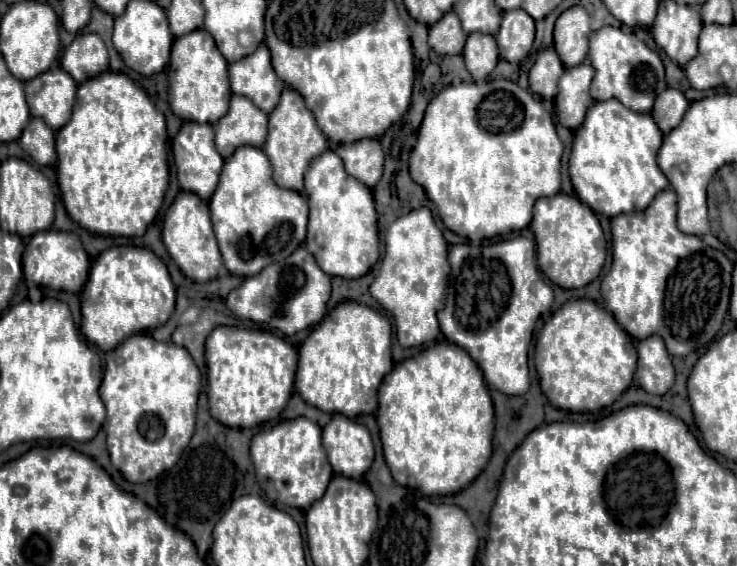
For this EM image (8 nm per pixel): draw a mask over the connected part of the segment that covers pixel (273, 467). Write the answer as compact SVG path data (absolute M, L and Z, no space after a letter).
M299 416L285 420L269 430L263 430L251 440L251 460L255 476L265 496L275 504L307 510L315 500L325 494L325 488L333 476L331 464L323 454L319 424Z

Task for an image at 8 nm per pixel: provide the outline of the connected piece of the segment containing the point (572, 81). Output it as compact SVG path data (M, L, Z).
M589 62L567 68L559 80L559 94L555 98L555 114L557 120L575 130L583 124L587 108L593 104L589 96L589 86L595 76L595 70Z

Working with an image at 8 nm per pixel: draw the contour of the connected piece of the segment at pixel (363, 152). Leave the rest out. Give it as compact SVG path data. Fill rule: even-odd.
M357 140L353 144L337 144L335 154L343 160L347 174L373 188L383 174L383 150L379 140Z

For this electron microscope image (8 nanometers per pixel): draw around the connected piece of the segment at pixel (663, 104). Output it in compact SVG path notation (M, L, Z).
M667 88L655 100L655 106L653 106L651 114L653 114L657 126L661 128L661 132L669 134L675 126L679 126L683 114L687 112L687 106L689 106L689 102L683 96L683 92Z

